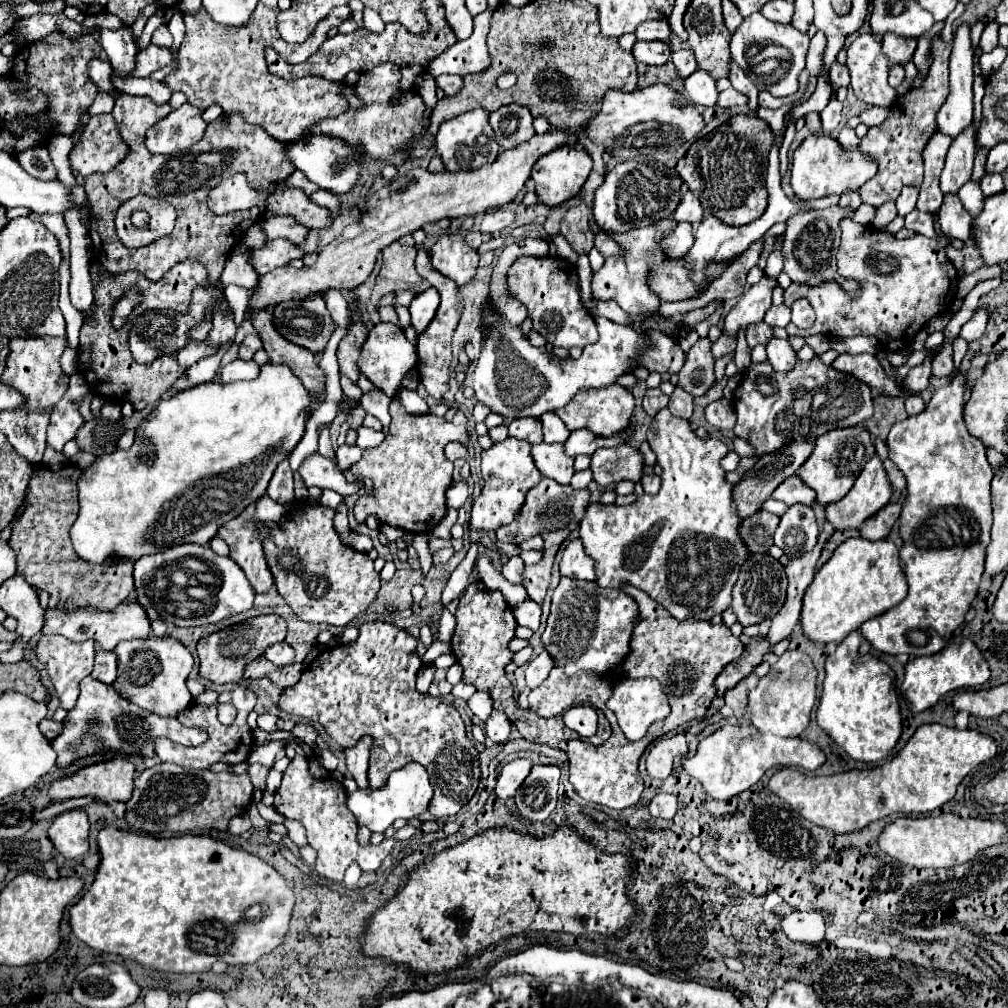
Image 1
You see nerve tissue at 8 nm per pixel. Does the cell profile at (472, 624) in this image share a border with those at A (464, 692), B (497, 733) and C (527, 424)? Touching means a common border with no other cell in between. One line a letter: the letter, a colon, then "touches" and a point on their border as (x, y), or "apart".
A: touches (470, 684)
B: touches (499, 711)
C: apart

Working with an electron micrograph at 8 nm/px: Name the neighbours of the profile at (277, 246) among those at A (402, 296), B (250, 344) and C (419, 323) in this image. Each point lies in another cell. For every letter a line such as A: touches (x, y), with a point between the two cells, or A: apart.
A: apart
B: apart
C: apart

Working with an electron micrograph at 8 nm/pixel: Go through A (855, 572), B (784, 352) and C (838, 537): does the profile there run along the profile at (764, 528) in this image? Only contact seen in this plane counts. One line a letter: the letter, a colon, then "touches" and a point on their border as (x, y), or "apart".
A: apart
B: apart
C: apart

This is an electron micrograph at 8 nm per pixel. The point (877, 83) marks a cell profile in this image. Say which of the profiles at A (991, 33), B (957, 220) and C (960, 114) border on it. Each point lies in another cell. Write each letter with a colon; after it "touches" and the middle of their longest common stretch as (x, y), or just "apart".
A: apart
B: apart
C: apart

